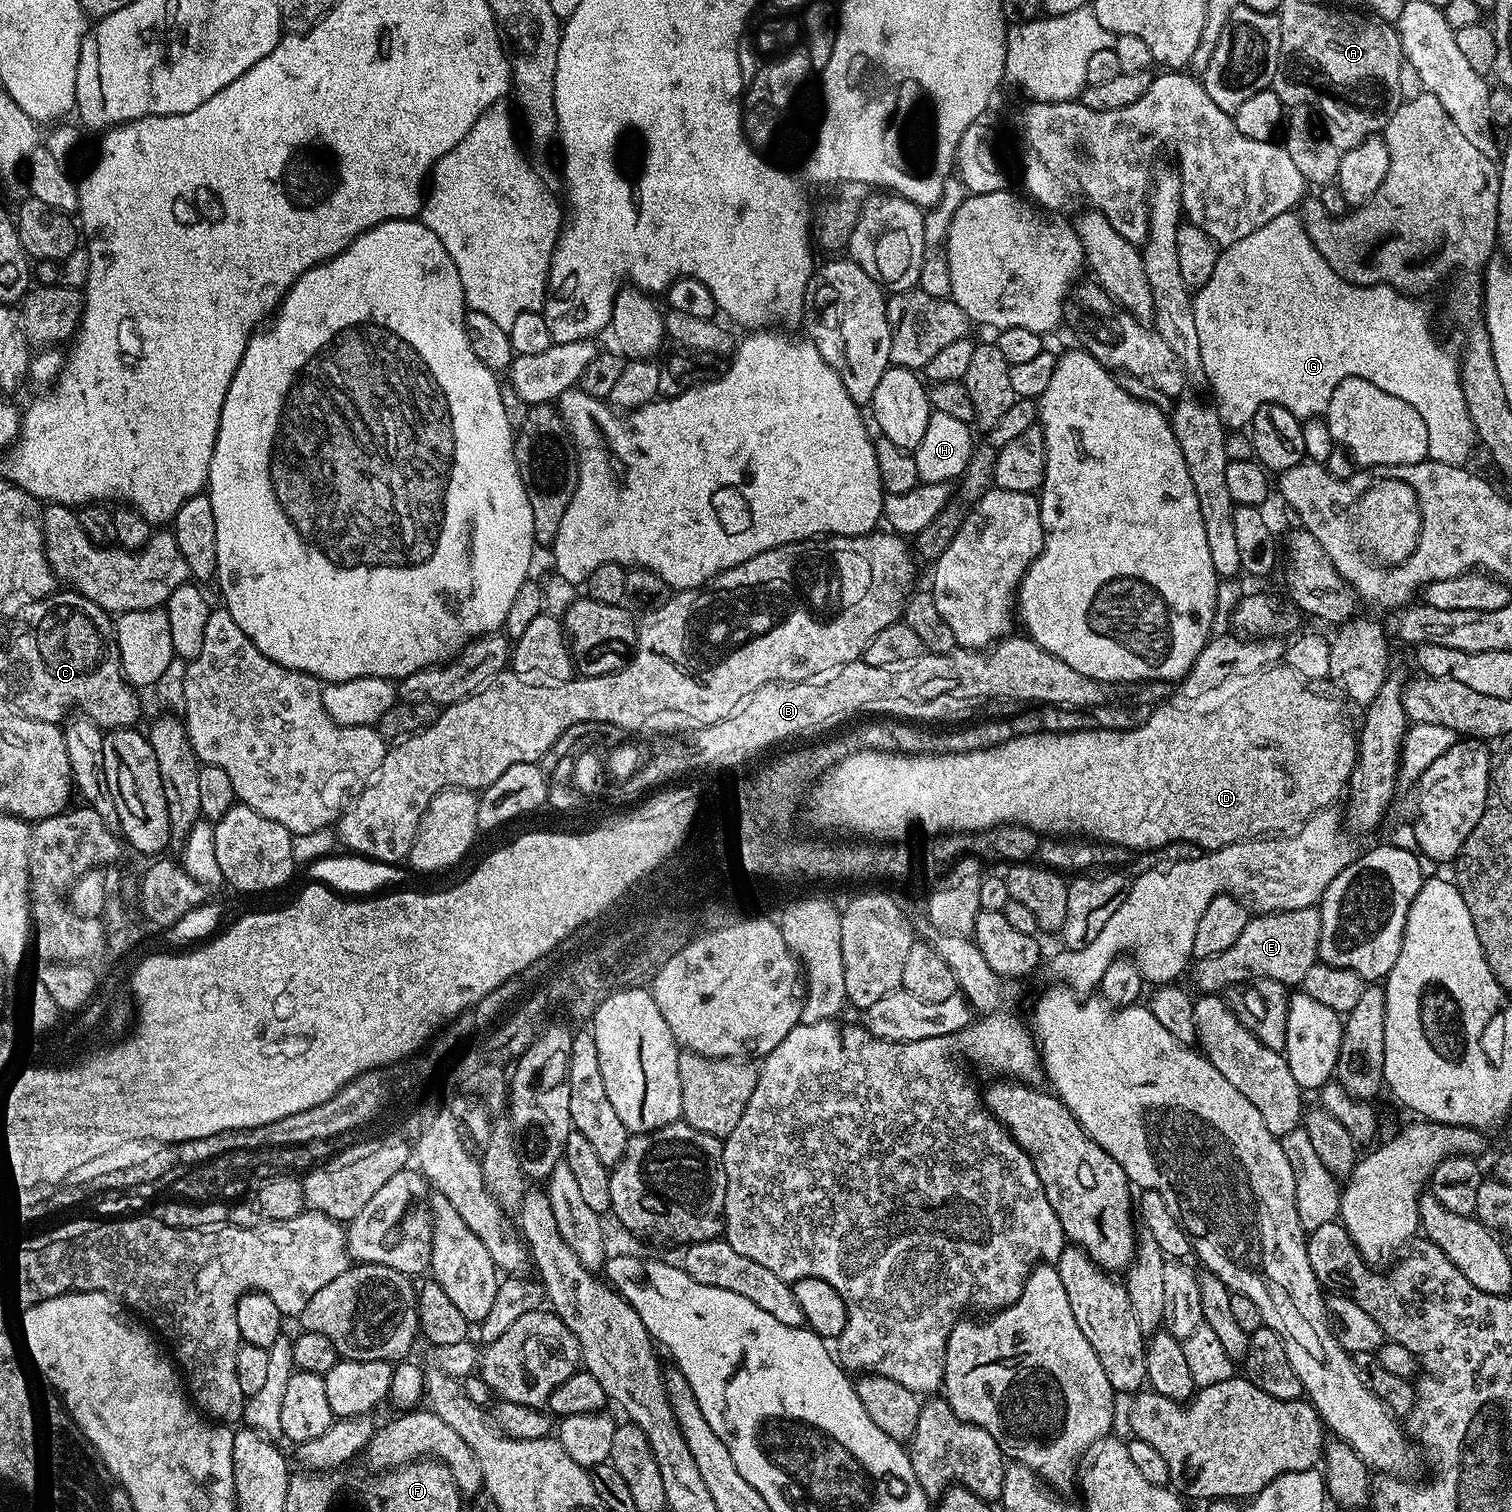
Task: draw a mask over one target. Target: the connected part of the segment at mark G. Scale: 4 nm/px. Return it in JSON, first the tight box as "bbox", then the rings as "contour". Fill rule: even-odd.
{"bbox":[1192,211,1478,466],"contour":[[[1295,211],[1278,214],[1278,218],[1270,218],[1270,222],[1266,222],[1266,226],[1254,230],[1238,242],[1227,245],[1217,255],[1216,265],[1208,281],[1200,288],[1195,289],[1192,297],[1194,327],[1198,330],[1198,350],[1200,351],[1200,361],[1204,367],[1202,376],[1203,379],[1206,378],[1212,383],[1212,392],[1216,395],[1214,404],[1220,413],[1220,421],[1224,423],[1225,429],[1240,428],[1243,424],[1245,427],[1263,404],[1282,406],[1286,410],[1290,410],[1290,414],[1297,416],[1301,422],[1309,418],[1319,417],[1326,412],[1327,402],[1334,393],[1334,388],[1347,376],[1357,375],[1358,378],[1369,379],[1370,382],[1378,386],[1379,390],[1402,398],[1403,401],[1410,403],[1415,410],[1418,410],[1418,413],[1422,414],[1429,438],[1429,460],[1461,466],[1467,465],[1469,463],[1468,455],[1471,454],[1472,447],[1477,447],[1478,441],[1476,431],[1471,426],[1466,426],[1464,399],[1460,385],[1460,361],[1446,345],[1439,344],[1436,341],[1436,332],[1432,329],[1432,316],[1428,313],[1427,306],[1420,300],[1423,299],[1412,294],[1399,292],[1397,288],[1391,288],[1385,284],[1347,284],[1328,265],[1326,258],[1322,258],[1322,254],[1318,254],[1314,242],[1310,242],[1310,238],[1306,234],[1304,223],[1301,222]]]}

